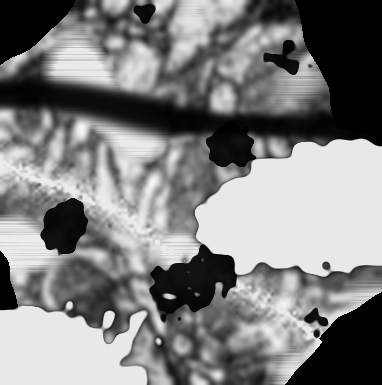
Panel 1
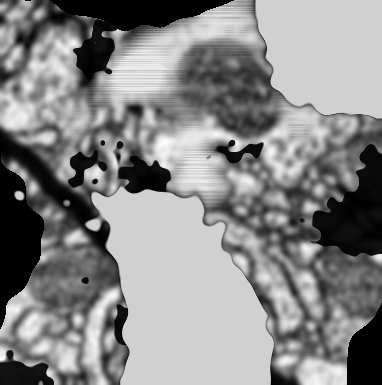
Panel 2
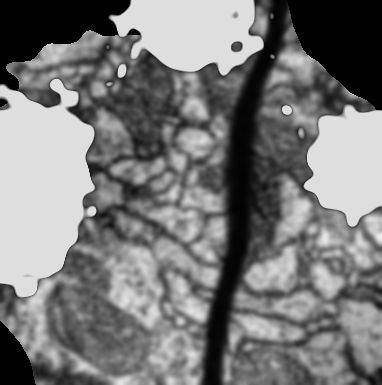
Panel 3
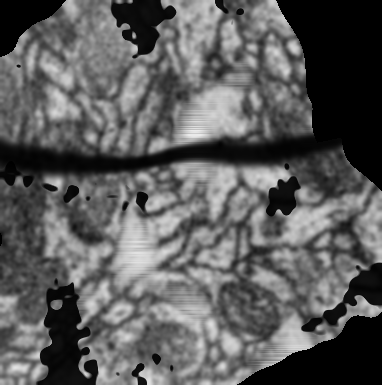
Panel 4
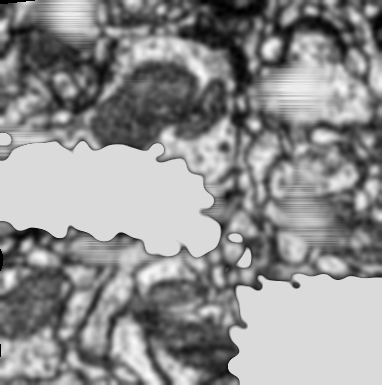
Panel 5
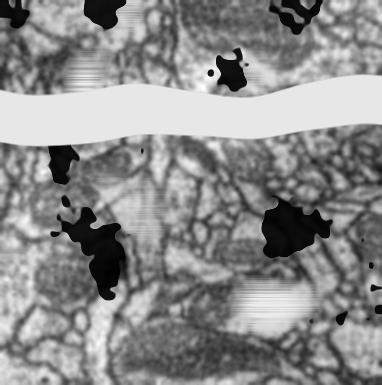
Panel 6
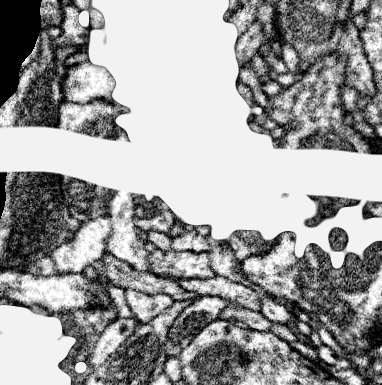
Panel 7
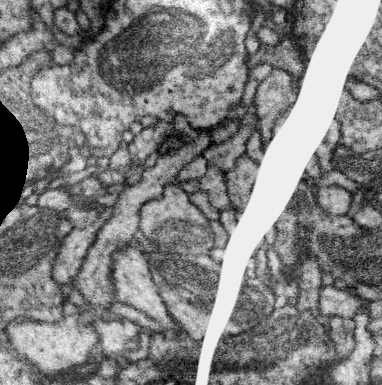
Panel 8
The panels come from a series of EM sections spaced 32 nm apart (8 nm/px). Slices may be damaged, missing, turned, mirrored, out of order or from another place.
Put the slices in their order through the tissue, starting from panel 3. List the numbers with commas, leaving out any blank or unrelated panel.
3, 8, 5, 2, 6, 7, 4, 1

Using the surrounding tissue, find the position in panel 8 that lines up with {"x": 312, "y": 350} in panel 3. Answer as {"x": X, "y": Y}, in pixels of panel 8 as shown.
{"x": 40, "y": 286}

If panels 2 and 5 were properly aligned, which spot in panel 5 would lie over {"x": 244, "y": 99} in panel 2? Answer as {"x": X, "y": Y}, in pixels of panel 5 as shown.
{"x": 133, "y": 118}

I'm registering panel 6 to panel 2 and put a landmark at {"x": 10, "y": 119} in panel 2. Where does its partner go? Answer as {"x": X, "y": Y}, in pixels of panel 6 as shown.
{"x": 50, "y": 21}

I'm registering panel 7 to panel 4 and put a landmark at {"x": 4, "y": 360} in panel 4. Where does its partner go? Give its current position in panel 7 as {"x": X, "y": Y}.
{"x": 381, "y": 360}

